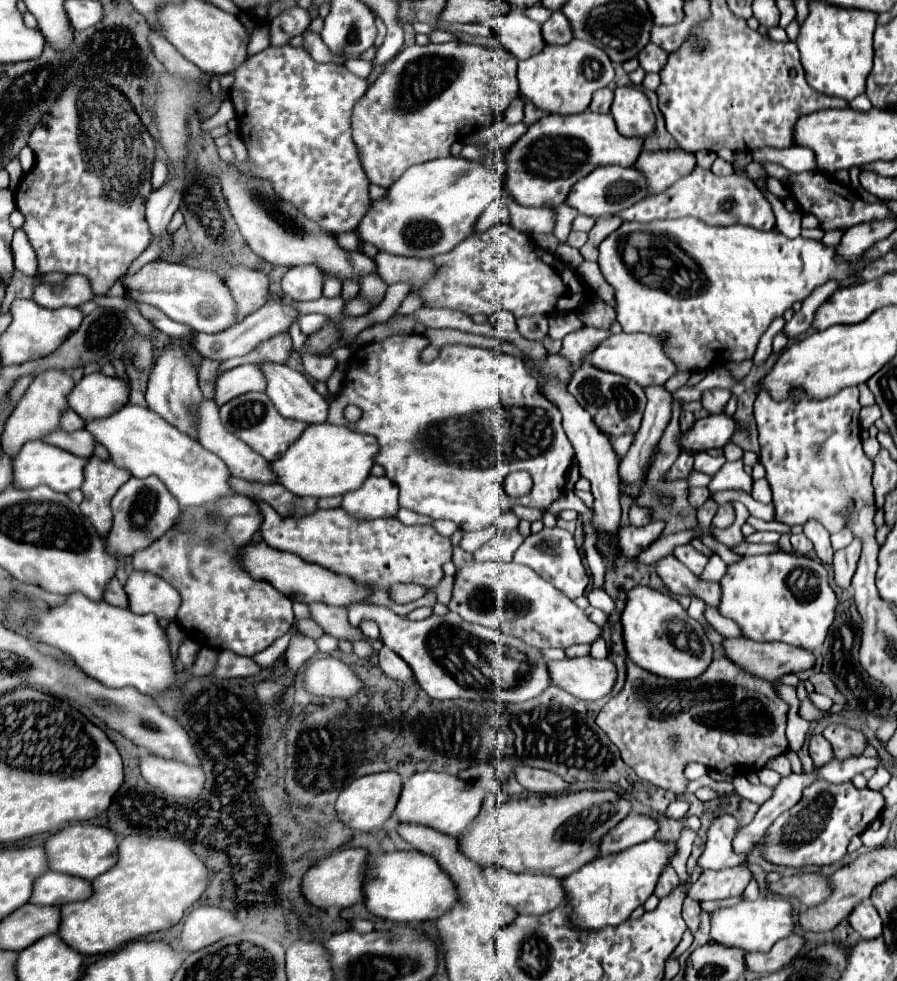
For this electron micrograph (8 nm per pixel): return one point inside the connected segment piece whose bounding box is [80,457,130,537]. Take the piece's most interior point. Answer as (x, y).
(102, 479)

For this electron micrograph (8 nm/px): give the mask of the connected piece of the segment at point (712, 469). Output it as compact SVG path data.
M698 451L694 455L694 469L700 471L700 473L706 473L706 475L716 475L722 469L724 463L726 463L724 455L722 457L712 457L712 455L702 453L702 451Z

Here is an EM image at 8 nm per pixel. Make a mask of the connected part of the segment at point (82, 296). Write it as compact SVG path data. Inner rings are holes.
M68 275L62 283L46 285L40 283L34 287L34 301L40 307L46 309L58 309L58 307L80 307L82 303L88 303L96 297L92 291L92 285L82 275Z

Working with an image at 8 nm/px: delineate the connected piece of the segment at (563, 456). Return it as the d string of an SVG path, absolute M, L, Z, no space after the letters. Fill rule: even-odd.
M404 333L392 335L380 343L358 347L346 371L346 381L330 403L328 423L342 425L358 433L368 433L378 439L380 451L374 463L382 465L386 477L400 489L400 507L428 515L432 519L450 519L462 531L490 527L506 513L504 479L512 471L528 471L534 487L516 503L536 509L548 509L566 487L566 473L574 455L572 443L562 429L562 415L554 403L538 391L538 381L526 371L518 357L498 353L496 349L444 345L434 361L422 361L420 353L430 345L426 335ZM346 405L358 405L362 419L348 423L342 415Z

